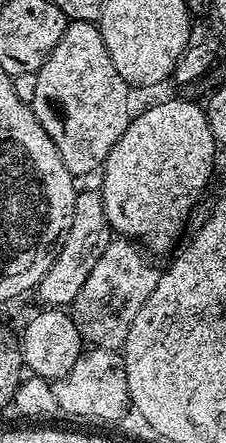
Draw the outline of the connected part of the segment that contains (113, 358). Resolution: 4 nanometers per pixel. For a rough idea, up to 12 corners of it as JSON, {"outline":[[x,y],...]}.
{"outline":[[82,350],[53,383],[61,411],[113,423],[131,407],[124,354]]}

